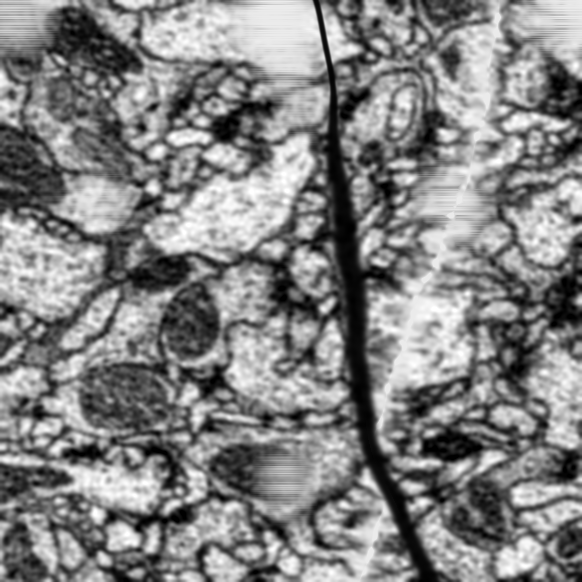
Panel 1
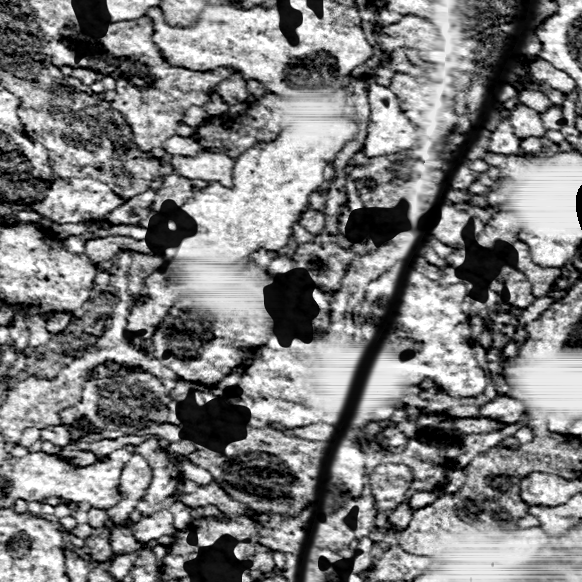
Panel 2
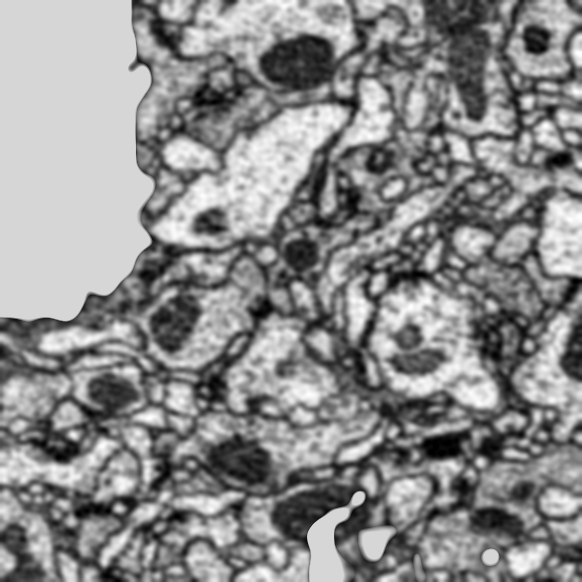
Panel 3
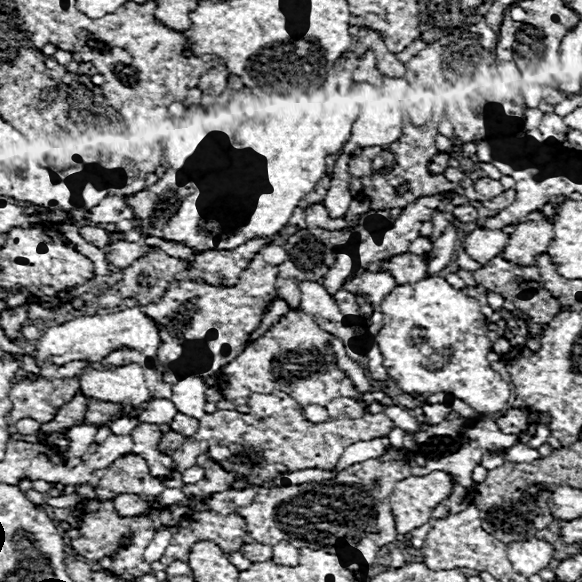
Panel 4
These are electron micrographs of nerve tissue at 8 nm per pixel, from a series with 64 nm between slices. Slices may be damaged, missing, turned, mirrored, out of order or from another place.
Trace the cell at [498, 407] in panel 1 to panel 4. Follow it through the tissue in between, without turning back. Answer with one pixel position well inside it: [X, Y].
[516, 422]

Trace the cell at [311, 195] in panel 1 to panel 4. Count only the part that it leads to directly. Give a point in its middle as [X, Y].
[317, 217]

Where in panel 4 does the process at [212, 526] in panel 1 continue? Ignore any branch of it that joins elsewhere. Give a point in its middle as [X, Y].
[229, 531]

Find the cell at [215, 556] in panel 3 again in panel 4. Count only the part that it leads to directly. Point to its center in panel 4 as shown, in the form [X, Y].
[210, 567]

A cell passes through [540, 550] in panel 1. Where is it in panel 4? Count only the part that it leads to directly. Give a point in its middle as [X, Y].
[528, 558]

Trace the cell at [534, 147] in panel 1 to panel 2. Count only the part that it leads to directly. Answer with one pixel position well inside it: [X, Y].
[526, 121]

